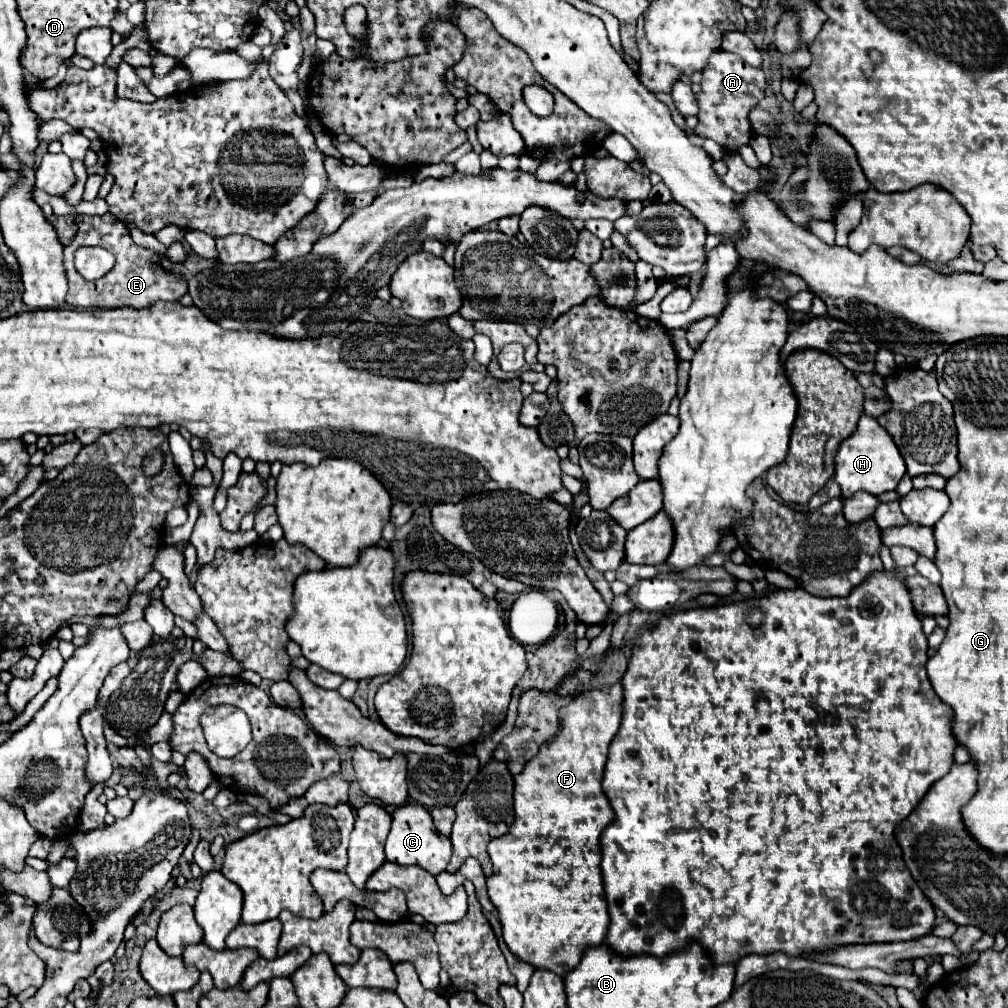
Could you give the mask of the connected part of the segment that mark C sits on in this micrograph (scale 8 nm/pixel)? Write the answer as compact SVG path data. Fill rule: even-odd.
M411 802L411 804L399 806L393 812L393 824L391 824L391 832L387 836L387 844L385 844L385 856L389 862L417 864L417 866L425 868L427 872L431 872L433 876L437 876L437 874L445 872L445 866L451 860L451 854L453 854L451 840L437 834L431 814L423 806L417 806L417 802Z

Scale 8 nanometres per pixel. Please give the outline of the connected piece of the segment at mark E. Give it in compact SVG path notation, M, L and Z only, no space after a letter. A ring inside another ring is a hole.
M109 212L103 216L77 216L77 236L69 246L65 246L65 272L69 280L69 292L67 292L67 304L89 310L89 308L147 308L159 300L177 302L187 292L187 282L193 278L193 274L201 272L201 256L193 250L187 252L187 258L183 262L171 262L163 254L155 254L149 248L137 246L123 222L117 222ZM79 246L101 246L115 254L115 266L109 270L101 280L87 282L83 280L75 266L73 266L73 252Z

